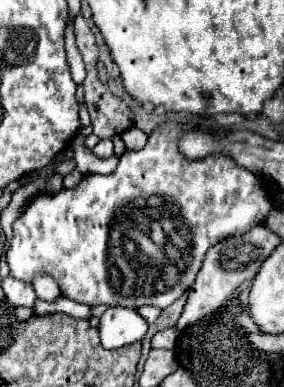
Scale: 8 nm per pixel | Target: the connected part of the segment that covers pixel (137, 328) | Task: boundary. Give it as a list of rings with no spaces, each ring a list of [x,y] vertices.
[[[109,307],[101,315],[99,335],[101,343],[107,349],[119,349],[141,341],[147,333],[147,321],[139,315],[137,309],[131,307]]]

